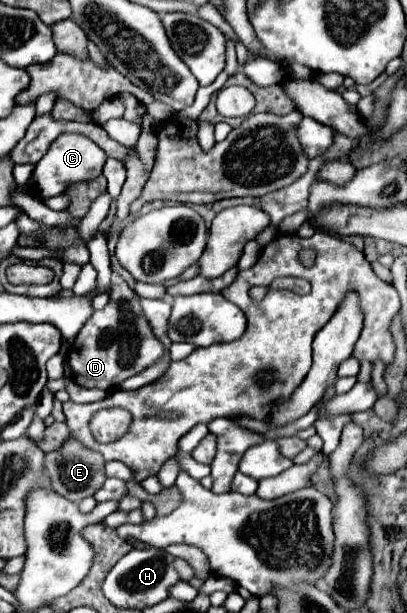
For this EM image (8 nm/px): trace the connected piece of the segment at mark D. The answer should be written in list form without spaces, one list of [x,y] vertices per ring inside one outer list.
[[[113,272],[111,276],[111,300],[109,304],[93,312],[89,322],[79,330],[77,338],[67,350],[67,360],[73,370],[73,380],[83,388],[111,390],[123,380],[135,376],[137,372],[149,368],[161,356],[163,346],[153,336],[135,292],[127,282]]]

